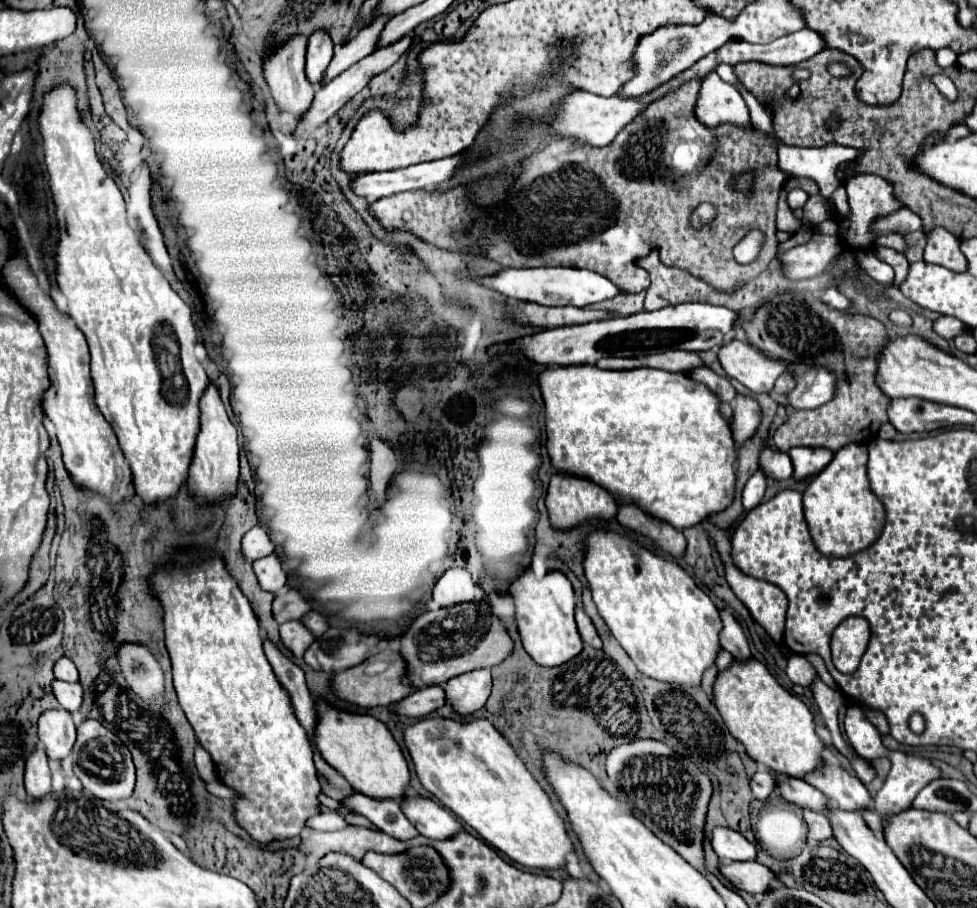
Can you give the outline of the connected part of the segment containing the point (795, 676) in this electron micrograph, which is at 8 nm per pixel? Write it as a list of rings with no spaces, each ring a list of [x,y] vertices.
[[[792,655],[788,659],[786,675],[794,685],[800,685],[800,687],[806,687],[806,689],[812,689],[812,683],[818,677],[816,669],[806,661],[804,655]]]

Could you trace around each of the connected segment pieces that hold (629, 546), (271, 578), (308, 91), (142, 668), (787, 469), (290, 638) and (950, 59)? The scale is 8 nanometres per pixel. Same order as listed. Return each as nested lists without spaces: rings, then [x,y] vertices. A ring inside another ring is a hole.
[[[600,531],[592,533],[588,539],[584,573],[588,577],[592,599],[602,619],[642,675],[670,685],[700,687],[704,671],[716,665],[718,653],[722,649],[722,619],[710,597],[694,583],[694,579],[682,567],[662,557],[656,557],[654,553],[620,535]]]
[[[268,555],[264,559],[254,561],[254,573],[264,591],[278,593],[286,585],[286,573],[280,567],[280,559],[276,555]]]
[[[292,37],[292,41],[282,41],[280,45],[272,45],[268,51],[268,61],[264,61],[264,79],[272,89],[274,101],[278,109],[294,113],[300,117],[312,103],[314,85],[304,77],[304,61],[306,61],[306,43],[308,37]]]
[[[122,645],[120,663],[122,663],[122,675],[144,701],[148,701],[156,707],[164,703],[162,669],[160,669],[158,661],[144,647]]]
[[[766,447],[762,451],[760,467],[766,471],[768,477],[774,477],[774,479],[786,479],[786,477],[790,477],[794,473],[790,457],[784,455],[784,453],[776,453],[770,447]]]
[[[288,621],[280,625],[280,641],[284,649],[288,649],[296,659],[300,659],[308,645],[314,641],[314,637],[304,625],[300,625],[300,621]]]
[[[938,49],[936,51],[936,63],[940,65],[940,67],[952,67],[954,63],[956,63],[956,53],[952,51],[952,49]]]

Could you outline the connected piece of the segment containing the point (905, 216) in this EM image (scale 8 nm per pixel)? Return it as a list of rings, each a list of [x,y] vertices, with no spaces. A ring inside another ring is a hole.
[[[900,209],[898,213],[890,215],[890,217],[882,217],[882,221],[876,221],[876,227],[878,233],[890,233],[890,231],[896,231],[896,233],[912,233],[916,229],[922,229],[922,221],[916,213],[912,213],[910,209]]]

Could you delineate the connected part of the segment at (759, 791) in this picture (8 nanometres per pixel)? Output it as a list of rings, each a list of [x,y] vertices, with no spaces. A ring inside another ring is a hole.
[[[758,771],[758,773],[752,777],[750,785],[752,785],[754,799],[766,801],[768,795],[776,789],[776,777],[774,777],[774,773],[770,773],[770,771]]]

